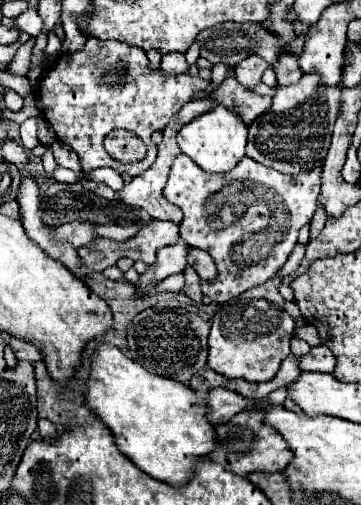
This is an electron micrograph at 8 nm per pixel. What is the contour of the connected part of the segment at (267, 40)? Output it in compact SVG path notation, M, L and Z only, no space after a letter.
M223 22L223 24L211 26L211 28L197 34L197 42L201 48L201 58L207 58L211 64L221 62L225 66L237 66L241 60L245 60L251 54L259 54L261 58L265 58L273 66L273 62L285 50L285 42L281 38L269 34L261 24L253 24L253 22L245 22L245 24Z

